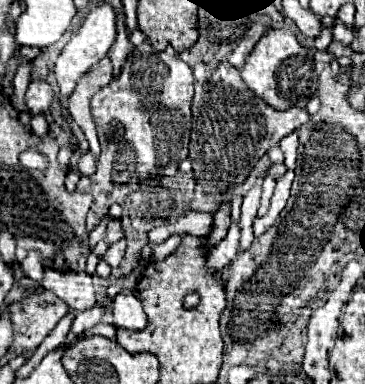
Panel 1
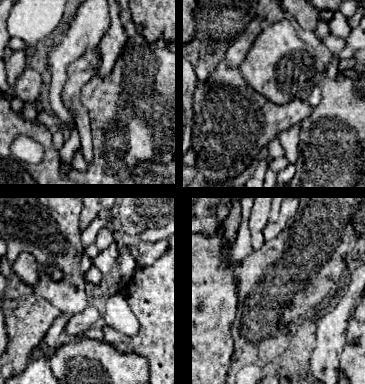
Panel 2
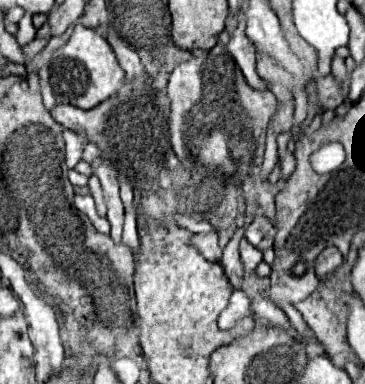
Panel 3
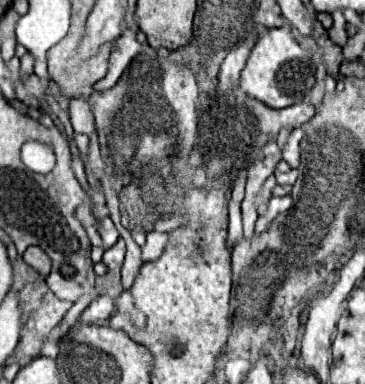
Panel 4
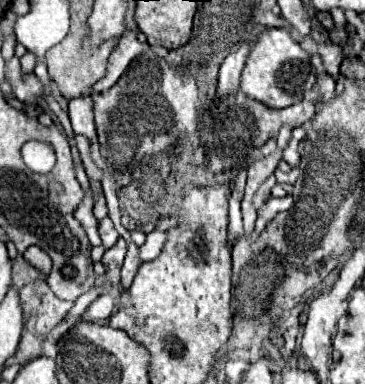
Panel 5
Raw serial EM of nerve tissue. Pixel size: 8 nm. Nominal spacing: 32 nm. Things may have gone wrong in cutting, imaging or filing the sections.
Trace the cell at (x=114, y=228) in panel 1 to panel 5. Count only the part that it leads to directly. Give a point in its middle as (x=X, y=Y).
(x=108, y=233)

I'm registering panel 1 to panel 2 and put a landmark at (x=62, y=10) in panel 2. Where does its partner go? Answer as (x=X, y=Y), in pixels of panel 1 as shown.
(x=70, y=19)

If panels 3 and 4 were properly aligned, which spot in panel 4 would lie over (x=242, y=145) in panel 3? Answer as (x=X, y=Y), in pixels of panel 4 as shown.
(x=122, y=145)

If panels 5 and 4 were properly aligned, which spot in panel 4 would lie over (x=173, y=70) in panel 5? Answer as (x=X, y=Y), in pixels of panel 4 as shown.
(x=173, y=70)

